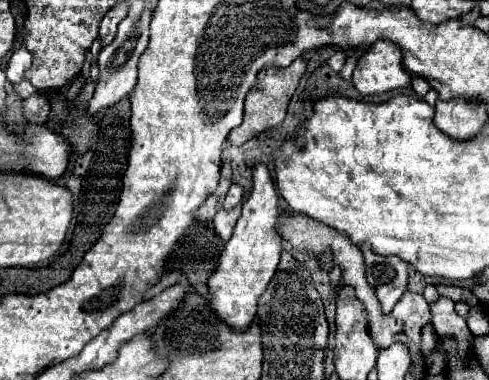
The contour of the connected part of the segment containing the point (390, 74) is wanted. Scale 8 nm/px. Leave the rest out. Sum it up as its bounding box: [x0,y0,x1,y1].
[353,41,411,95]

